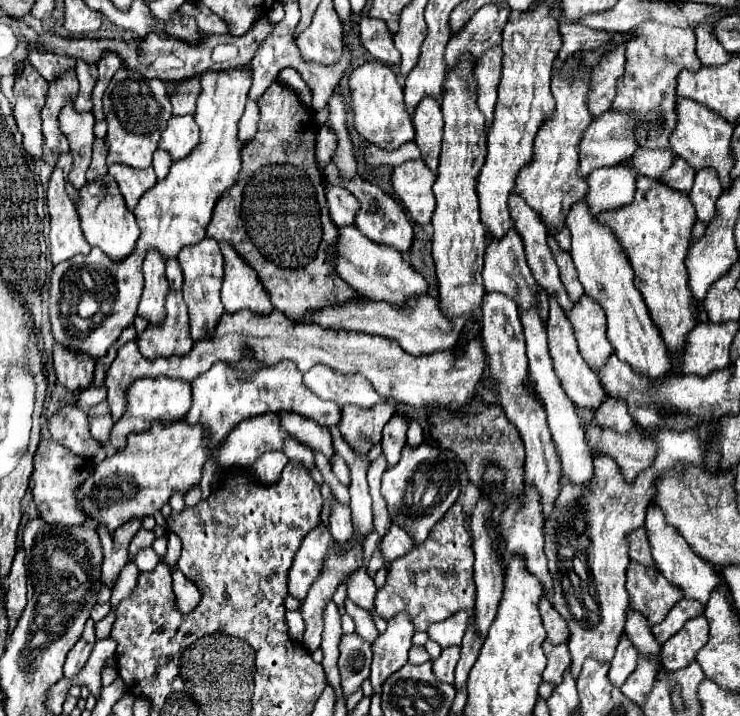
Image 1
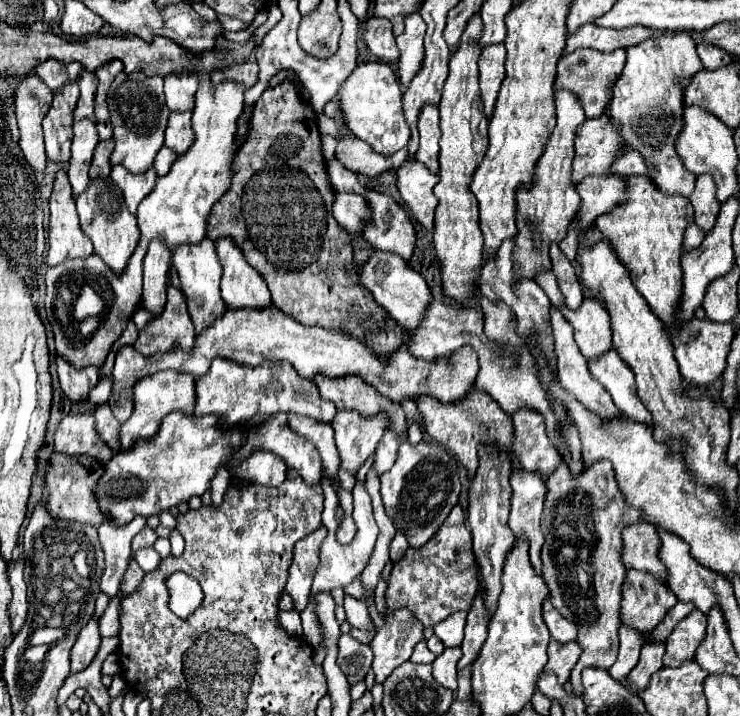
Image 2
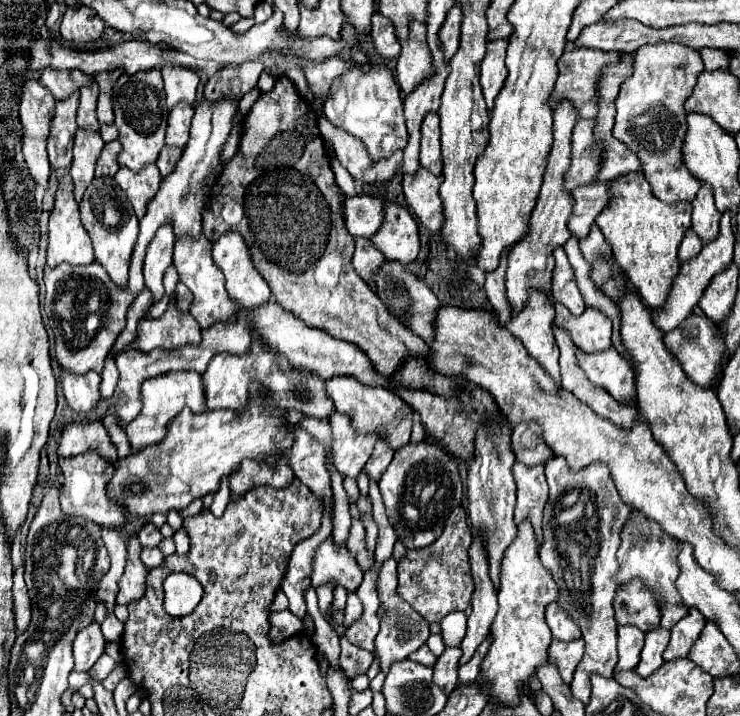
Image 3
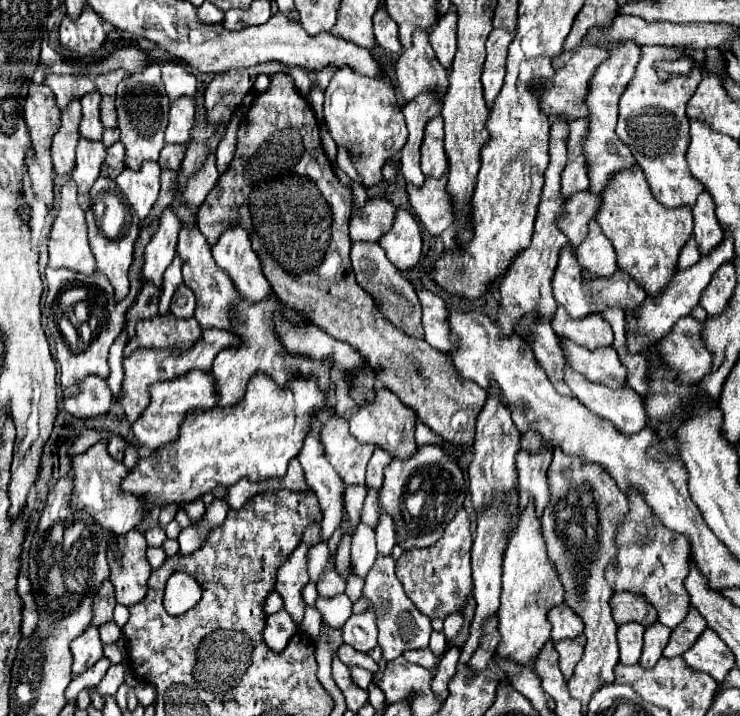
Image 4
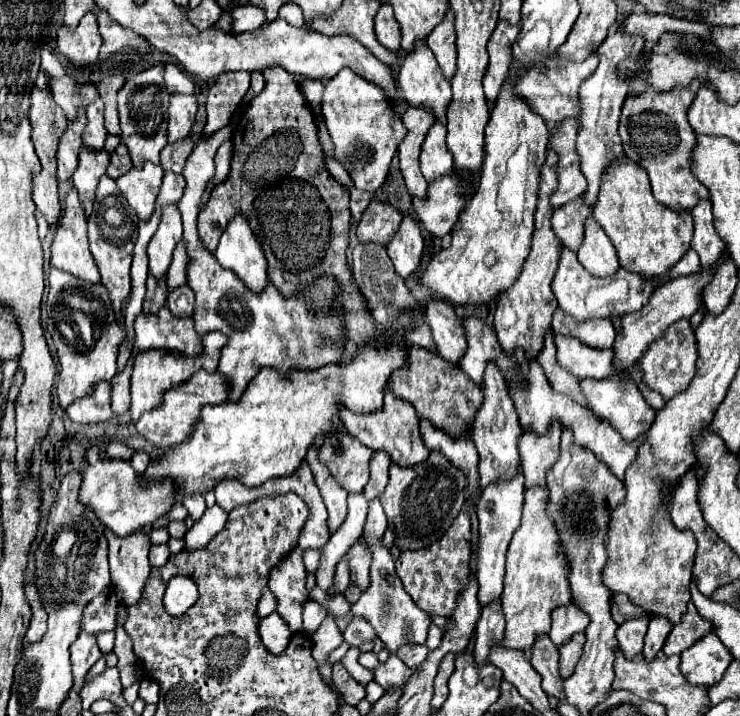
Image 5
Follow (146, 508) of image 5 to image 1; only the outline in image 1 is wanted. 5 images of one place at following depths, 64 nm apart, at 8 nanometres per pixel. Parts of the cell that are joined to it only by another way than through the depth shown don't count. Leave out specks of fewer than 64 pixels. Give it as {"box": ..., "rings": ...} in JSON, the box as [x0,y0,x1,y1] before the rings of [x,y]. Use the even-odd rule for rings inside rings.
{"box":[30,430,94,526],"rings":[[[46,430],[42,432],[40,446],[34,454],[34,472],[30,476],[30,482],[32,482],[30,494],[32,494],[34,506],[44,522],[74,526],[74,524],[82,524],[86,520],[82,510],[76,506],[74,490],[84,482],[84,478],[90,476],[92,466],[94,464],[90,460],[82,460],[80,456],[74,456],[68,448],[58,444],[52,436],[48,436]]]}

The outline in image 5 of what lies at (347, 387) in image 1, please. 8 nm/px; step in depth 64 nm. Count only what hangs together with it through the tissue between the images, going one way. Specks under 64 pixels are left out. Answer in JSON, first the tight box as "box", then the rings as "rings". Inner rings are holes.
{"box":[342,390,428,466],"rings":[[[384,390],[384,406],[376,414],[350,414],[350,410],[342,410],[342,424],[346,426],[348,434],[358,438],[364,446],[372,450],[384,450],[390,454],[392,462],[398,466],[412,466],[428,458],[428,448],[424,446],[420,432],[418,432],[418,416],[414,406],[394,396],[390,390]]]}

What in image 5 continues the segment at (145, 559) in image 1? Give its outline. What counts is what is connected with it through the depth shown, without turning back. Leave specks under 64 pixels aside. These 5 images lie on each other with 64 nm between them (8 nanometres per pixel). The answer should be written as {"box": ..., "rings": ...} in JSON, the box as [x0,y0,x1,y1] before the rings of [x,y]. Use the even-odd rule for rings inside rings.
{"box":[150,544,170,568],"rings":[[[162,544],[162,546],[152,546],[152,548],[150,548],[150,564],[152,564],[154,568],[164,566],[166,560],[168,560],[168,556],[170,556],[170,552],[168,552],[168,546],[166,546],[166,544]]]}

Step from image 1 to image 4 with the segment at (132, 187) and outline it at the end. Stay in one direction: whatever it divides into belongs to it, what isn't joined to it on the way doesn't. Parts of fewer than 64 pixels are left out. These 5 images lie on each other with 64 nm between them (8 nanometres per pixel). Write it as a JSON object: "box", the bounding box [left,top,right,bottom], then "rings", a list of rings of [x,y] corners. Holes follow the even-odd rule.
{"box":[116,162,160,220],"rings":[[[144,162],[140,170],[130,170],[124,168],[118,176],[116,176],[116,184],[118,188],[124,192],[124,196],[128,198],[128,204],[136,210],[138,218],[144,220],[154,202],[158,200],[158,192],[160,192],[160,166],[156,162]]]}

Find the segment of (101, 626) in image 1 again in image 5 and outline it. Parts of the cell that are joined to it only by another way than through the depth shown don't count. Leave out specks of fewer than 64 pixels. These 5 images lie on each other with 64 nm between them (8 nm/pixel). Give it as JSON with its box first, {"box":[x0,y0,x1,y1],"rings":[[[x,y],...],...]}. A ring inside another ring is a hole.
{"box":[98,630,114,654],"rings":[[[110,630],[110,632],[100,632],[100,634],[98,634],[98,646],[100,646],[102,654],[110,652],[110,650],[114,648],[114,630]]]}

